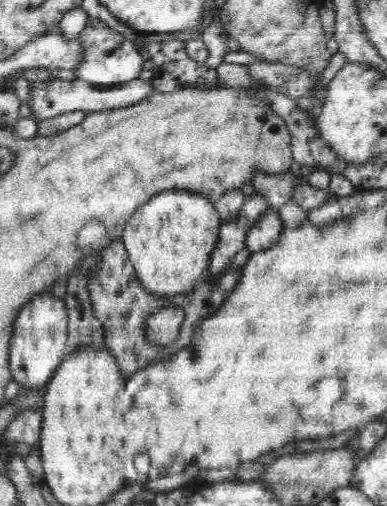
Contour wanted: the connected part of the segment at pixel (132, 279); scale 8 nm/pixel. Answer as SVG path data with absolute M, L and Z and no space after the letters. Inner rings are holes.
M121 240L112 241L92 261L92 267L88 272L88 293L92 299L92 309L96 318L101 322L105 335L105 346L112 351L112 355L118 361L122 375L128 380L134 376L134 372L150 366L150 364L171 359L188 346L194 339L198 326L216 308L209 306L206 291L209 287L200 285L188 293L182 295L158 296L150 294L138 280L135 268L130 262L129 254ZM170 306L183 307L185 312L180 334L176 340L167 345L154 345L146 339L146 322L148 318L158 310Z

